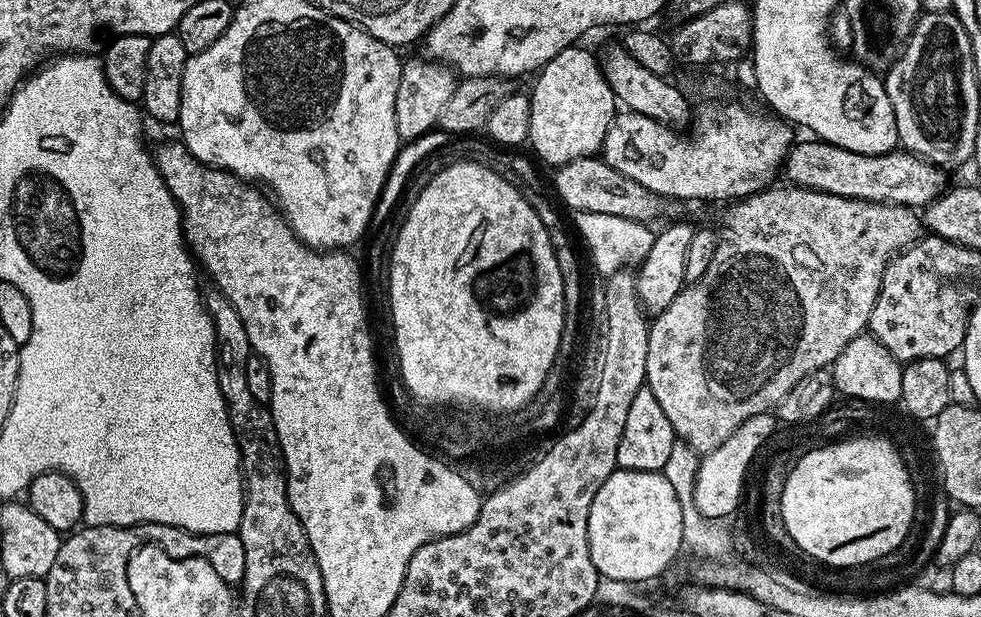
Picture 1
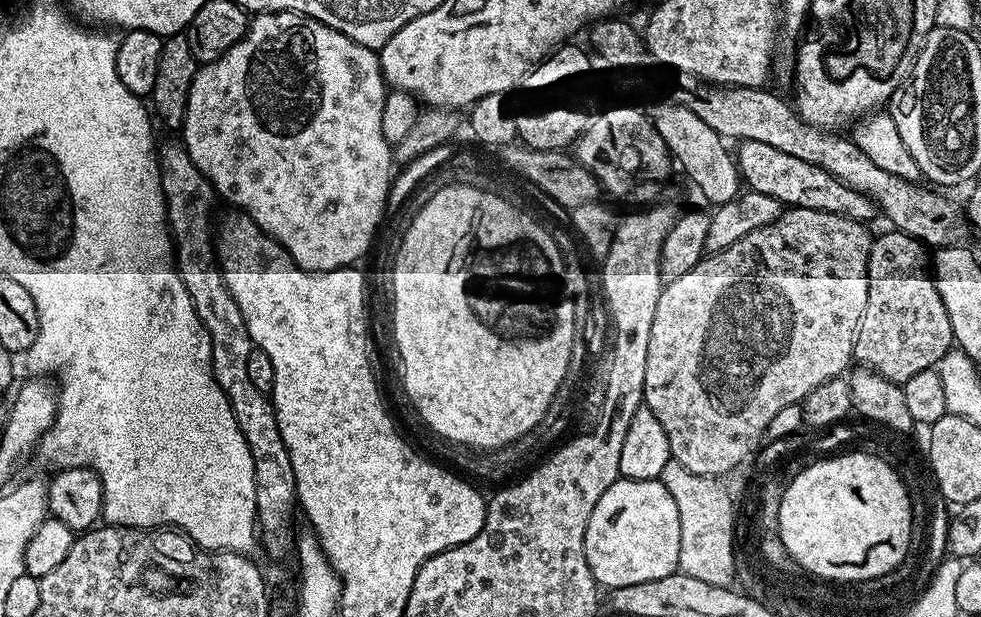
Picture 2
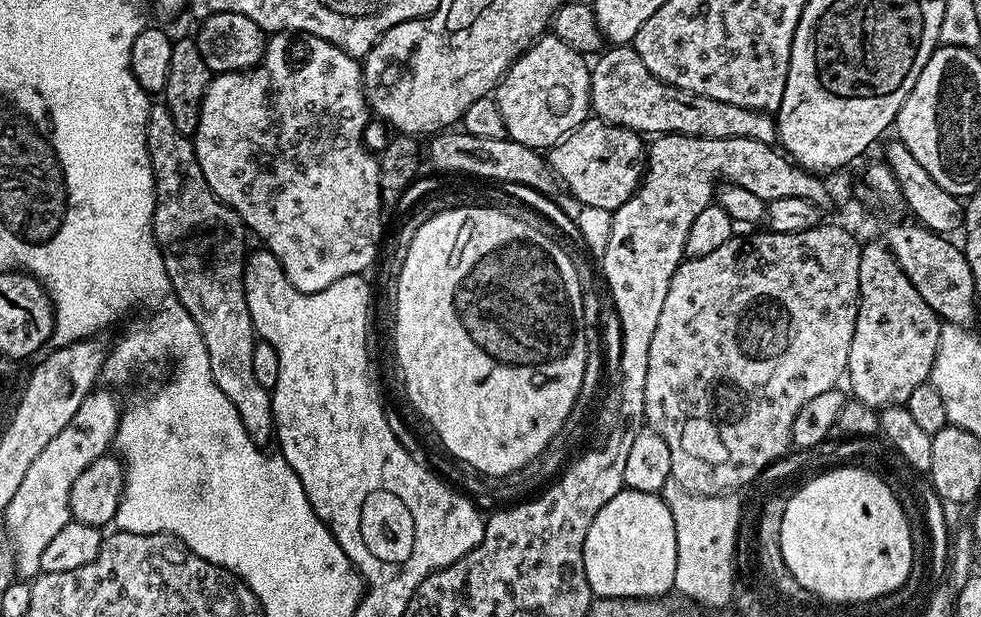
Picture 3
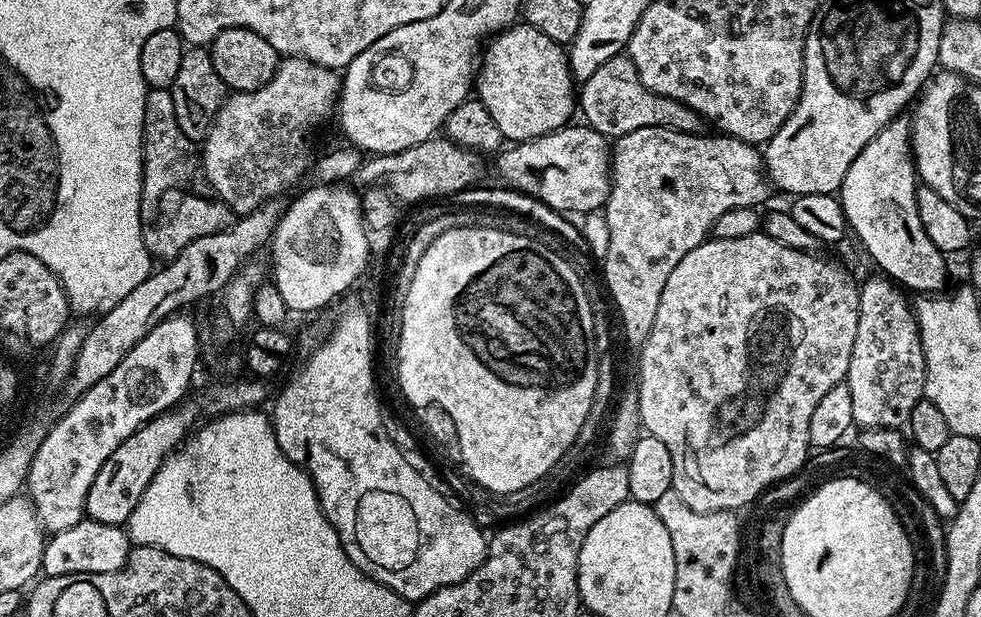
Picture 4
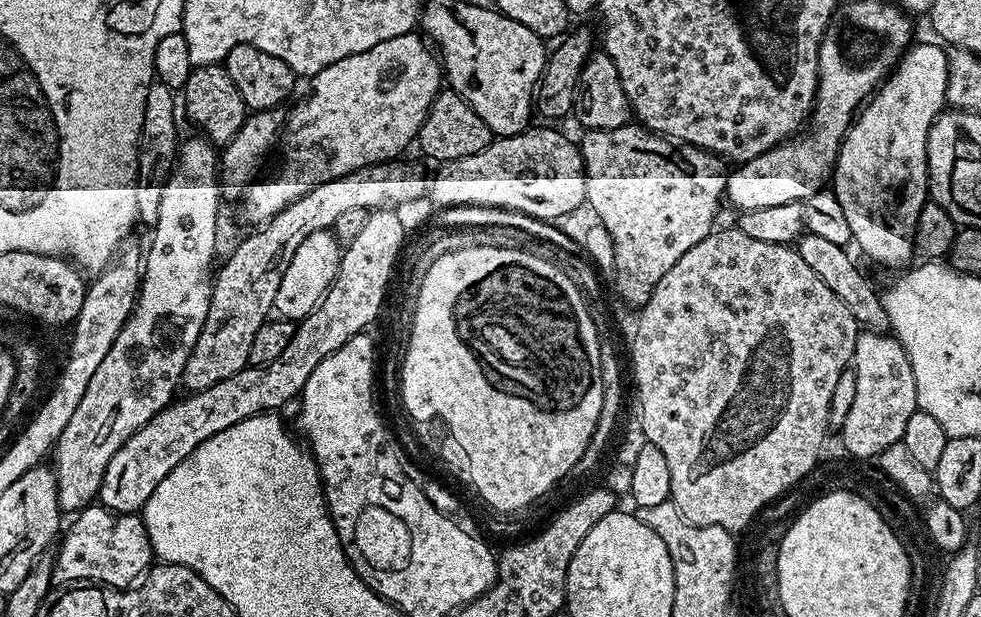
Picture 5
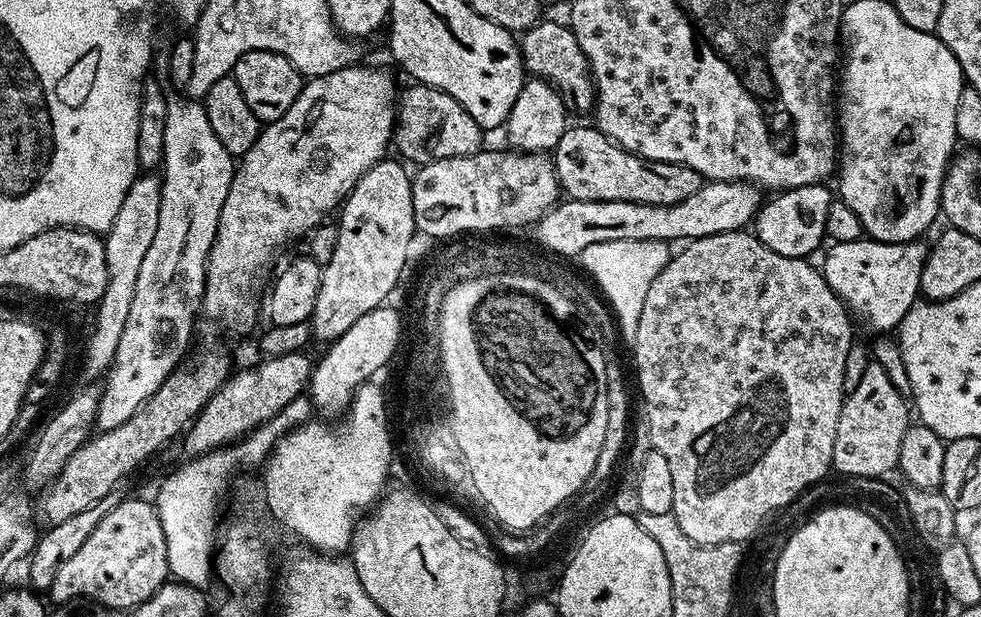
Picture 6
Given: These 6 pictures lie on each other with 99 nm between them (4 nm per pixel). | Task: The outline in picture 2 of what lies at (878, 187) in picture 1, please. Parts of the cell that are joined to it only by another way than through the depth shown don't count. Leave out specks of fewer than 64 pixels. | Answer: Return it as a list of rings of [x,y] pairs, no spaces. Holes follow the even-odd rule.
[[[743,141],[739,145],[740,153],[734,159],[739,167],[743,183],[751,191],[770,194],[770,198],[779,200],[781,205],[794,208],[822,210],[830,214],[848,216],[852,220],[867,221],[868,215],[874,212],[873,201],[858,190],[843,184],[834,174],[814,166],[810,162],[802,162],[802,158],[794,158],[790,154],[782,154],[782,150],[774,150],[774,146],[766,146],[766,142]]]

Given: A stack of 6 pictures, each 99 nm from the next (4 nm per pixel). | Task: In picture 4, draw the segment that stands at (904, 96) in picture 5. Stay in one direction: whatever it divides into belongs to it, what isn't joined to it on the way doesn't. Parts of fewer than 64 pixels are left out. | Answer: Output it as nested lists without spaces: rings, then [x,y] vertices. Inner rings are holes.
[[[897,118],[890,121],[865,146],[862,154],[854,158],[854,162],[850,162],[850,170],[846,170],[845,180],[838,191],[838,199],[844,208],[844,219],[851,235],[853,232],[860,239],[860,244],[868,251],[869,258],[881,268],[877,269],[887,279],[903,286],[909,293],[936,294],[945,287],[943,284],[948,280],[948,264],[944,261],[947,260],[945,253],[940,252],[934,242],[930,242],[922,226],[916,205],[917,187],[918,173],[912,155],[910,124],[907,119]]]

